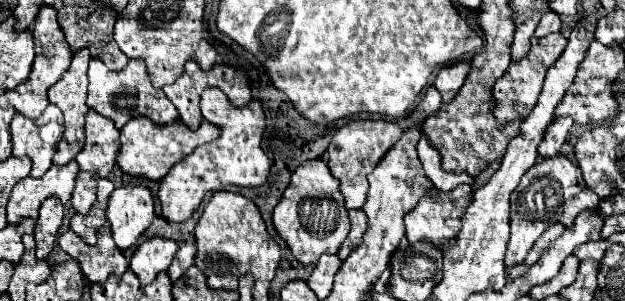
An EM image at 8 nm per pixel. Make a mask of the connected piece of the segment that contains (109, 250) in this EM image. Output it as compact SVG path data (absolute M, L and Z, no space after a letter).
M108 229L100 231L96 245L86 245L78 235L74 235L74 231L62 233L58 245L80 263L80 269L90 283L102 283L110 275L122 277L128 269L128 261L118 253L118 247L114 247L114 239Z

